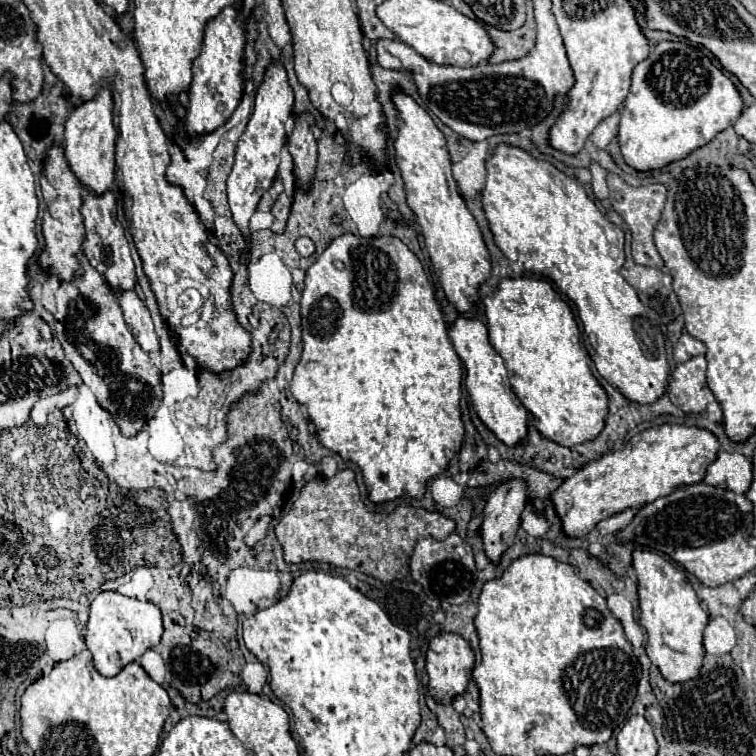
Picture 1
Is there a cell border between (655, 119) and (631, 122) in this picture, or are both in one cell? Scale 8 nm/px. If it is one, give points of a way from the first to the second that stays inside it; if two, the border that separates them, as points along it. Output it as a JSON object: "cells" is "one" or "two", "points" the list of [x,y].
{"cells":"one","points":[[632,125]]}

